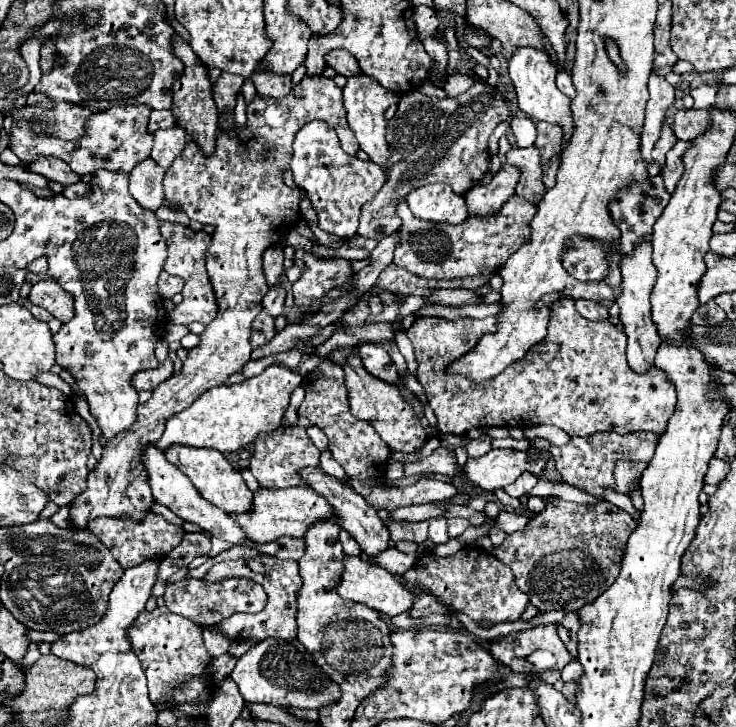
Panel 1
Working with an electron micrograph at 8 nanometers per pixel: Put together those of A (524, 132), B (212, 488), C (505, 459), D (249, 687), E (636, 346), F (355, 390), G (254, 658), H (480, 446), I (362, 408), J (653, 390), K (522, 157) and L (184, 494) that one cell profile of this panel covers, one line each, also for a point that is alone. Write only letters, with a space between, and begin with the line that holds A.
A
B
C
D G
E
F I
H
J
K
L

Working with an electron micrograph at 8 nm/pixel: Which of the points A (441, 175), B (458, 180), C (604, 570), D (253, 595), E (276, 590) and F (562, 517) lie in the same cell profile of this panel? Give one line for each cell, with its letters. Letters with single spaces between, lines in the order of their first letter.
A B
C F
D
E

